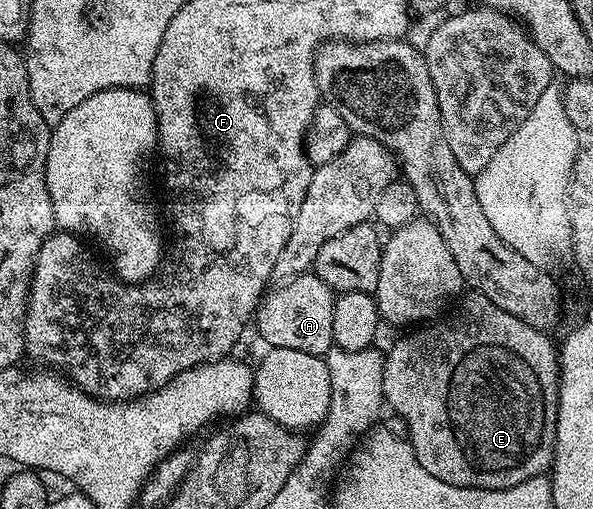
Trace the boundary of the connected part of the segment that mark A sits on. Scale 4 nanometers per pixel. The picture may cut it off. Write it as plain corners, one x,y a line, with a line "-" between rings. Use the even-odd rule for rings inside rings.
308,272
292,283
277,286
273,291
274,294
271,292
259,304
256,314
258,333
267,341
266,345
325,355
334,345
334,290
327,287
313,272

